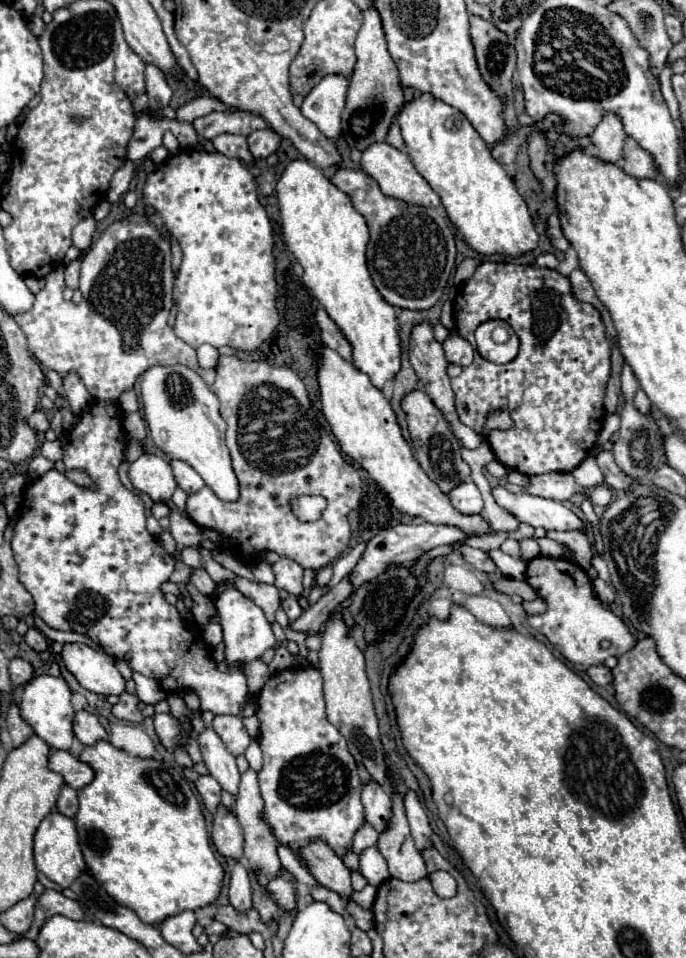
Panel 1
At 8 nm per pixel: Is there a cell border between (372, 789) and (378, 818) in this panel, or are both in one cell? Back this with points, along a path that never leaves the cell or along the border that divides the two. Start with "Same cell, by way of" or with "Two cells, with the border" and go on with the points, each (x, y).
Same cell, by way of (369, 808), (376, 819)

